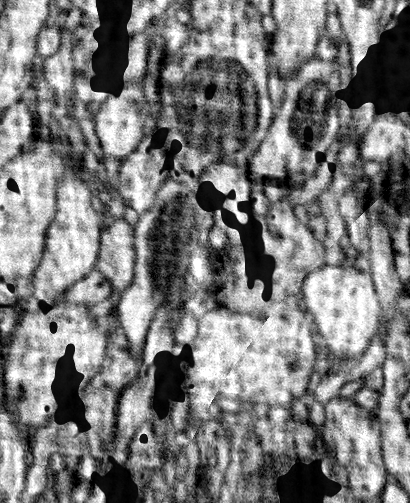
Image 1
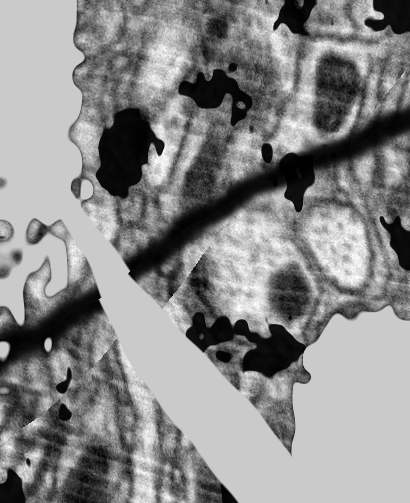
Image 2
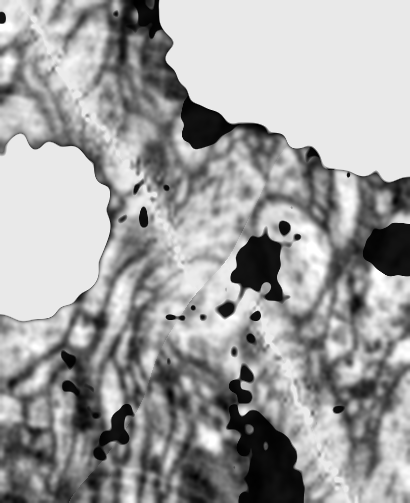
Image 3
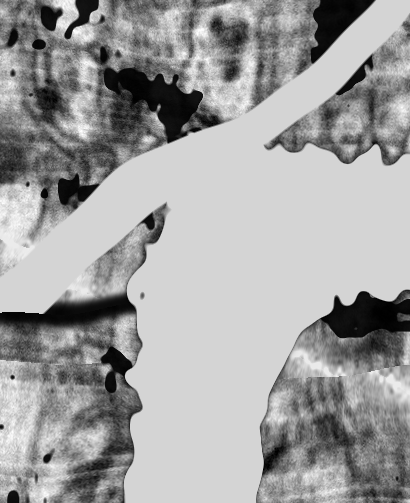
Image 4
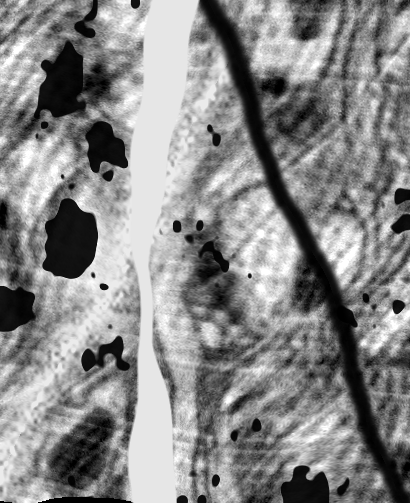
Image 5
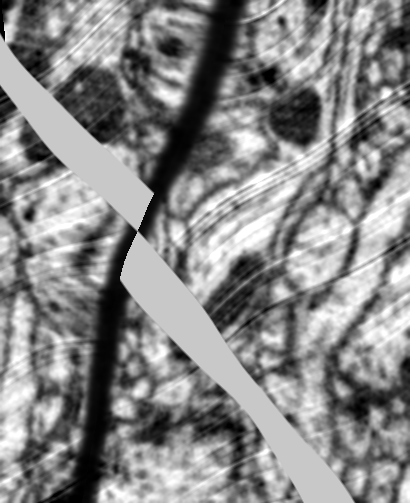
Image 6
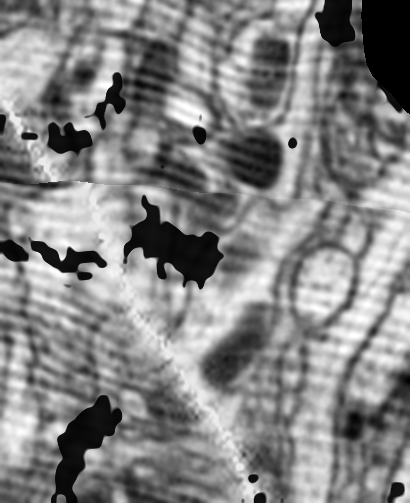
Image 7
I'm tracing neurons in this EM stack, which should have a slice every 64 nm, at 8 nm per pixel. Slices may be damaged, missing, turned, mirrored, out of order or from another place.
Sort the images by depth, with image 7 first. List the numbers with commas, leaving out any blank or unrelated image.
7, 6, 4, 5, 2, 3, 1

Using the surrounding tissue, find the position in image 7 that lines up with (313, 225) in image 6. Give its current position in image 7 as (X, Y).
(314, 265)

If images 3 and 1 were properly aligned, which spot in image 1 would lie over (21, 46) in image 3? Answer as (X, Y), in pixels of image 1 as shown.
(33, 91)

